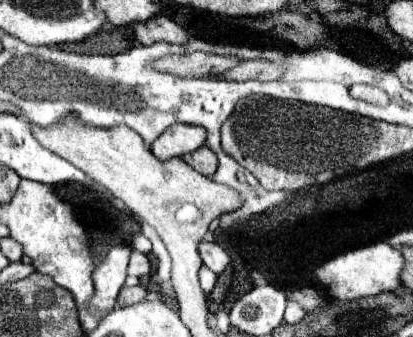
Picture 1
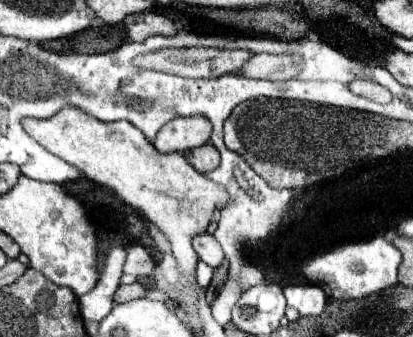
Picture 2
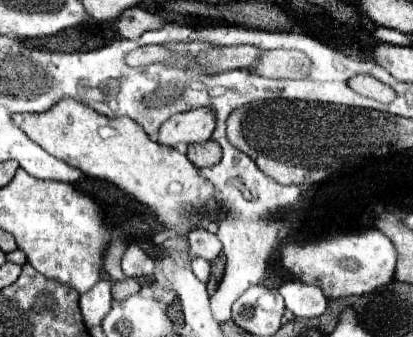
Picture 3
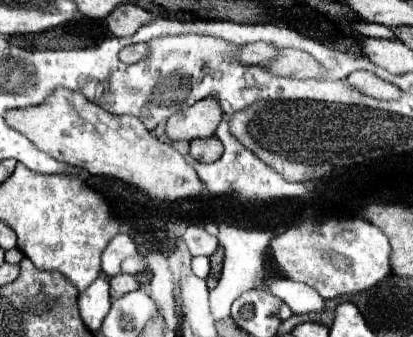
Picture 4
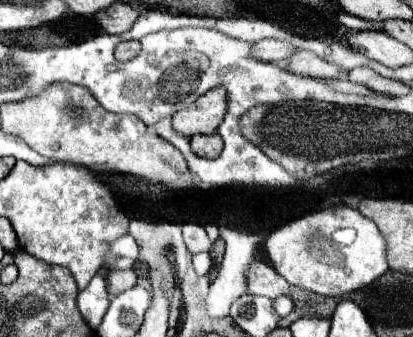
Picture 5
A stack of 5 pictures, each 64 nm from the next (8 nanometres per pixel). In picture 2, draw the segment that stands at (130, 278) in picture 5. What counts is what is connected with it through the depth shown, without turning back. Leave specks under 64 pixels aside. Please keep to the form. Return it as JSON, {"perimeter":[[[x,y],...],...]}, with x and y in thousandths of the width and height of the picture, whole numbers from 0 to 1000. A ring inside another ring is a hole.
{"perimeter":[[[324,837],[324,843],[295,843],[286,861],[281,861],[281,878],[276,878],[276,896],[310,896],[310,890],[329,890],[329,884],[344,884],[349,878],[349,855],[339,837]]]}

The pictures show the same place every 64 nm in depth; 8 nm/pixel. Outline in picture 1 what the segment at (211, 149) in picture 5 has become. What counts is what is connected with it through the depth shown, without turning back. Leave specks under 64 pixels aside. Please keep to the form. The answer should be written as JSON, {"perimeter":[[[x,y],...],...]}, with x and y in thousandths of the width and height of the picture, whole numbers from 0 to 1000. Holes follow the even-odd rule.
{"perimeter":[[[489,433],[489,439],[479,439],[475,451],[446,463],[446,475],[450,475],[475,510],[484,510],[484,516],[494,516],[494,522],[513,522],[513,516],[523,510],[523,499],[528,499],[528,469],[523,469],[523,457],[518,457],[504,433]]]}

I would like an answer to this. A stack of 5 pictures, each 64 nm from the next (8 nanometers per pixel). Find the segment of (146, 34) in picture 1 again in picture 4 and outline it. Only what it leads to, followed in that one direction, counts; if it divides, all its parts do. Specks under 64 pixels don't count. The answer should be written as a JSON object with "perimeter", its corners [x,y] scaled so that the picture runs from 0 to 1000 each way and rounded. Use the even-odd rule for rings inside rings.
{"perimeter":[[[291,12],[271,47],[252,53],[252,71],[276,107],[320,107],[344,71],[363,65],[363,53],[368,47],[329,12]]]}

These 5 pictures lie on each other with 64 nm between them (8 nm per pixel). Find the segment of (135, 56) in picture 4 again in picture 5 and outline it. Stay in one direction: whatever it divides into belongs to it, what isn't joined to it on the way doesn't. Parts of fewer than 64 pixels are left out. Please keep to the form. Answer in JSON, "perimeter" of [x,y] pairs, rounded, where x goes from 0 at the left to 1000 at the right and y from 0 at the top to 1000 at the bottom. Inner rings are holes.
{"perimeter":[[[300,119],[281,136],[276,166],[281,166],[281,178],[305,184],[305,178],[320,178],[334,154],[339,154],[339,125],[334,119]]]}

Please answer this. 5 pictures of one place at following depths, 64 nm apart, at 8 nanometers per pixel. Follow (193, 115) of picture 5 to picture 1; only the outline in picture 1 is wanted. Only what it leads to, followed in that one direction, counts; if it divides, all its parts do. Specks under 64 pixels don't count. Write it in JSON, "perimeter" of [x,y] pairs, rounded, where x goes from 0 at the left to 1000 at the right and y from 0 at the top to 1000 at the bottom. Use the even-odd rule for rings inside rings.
{"perimeter":[[[416,368],[416,380],[402,380],[378,421],[368,427],[368,451],[387,475],[412,475],[412,469],[441,469],[446,457],[460,457],[494,433],[499,415],[494,380],[465,374],[465,368]]]}

